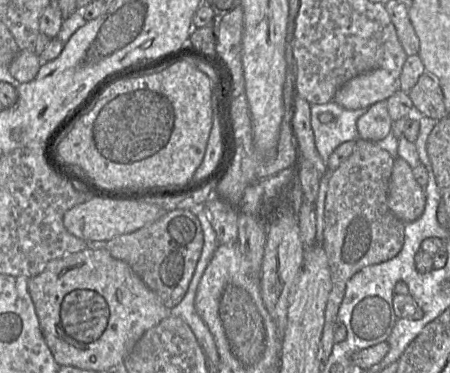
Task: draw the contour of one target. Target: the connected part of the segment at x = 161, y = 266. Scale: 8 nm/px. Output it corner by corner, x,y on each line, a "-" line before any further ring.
174,210
135,232
107,241
106,250
126,262
163,304
172,309
188,290
203,244
204,235
197,216
189,210

